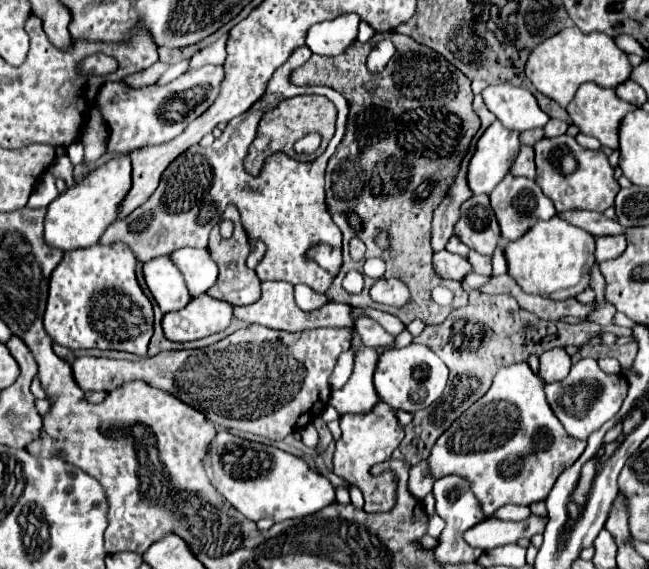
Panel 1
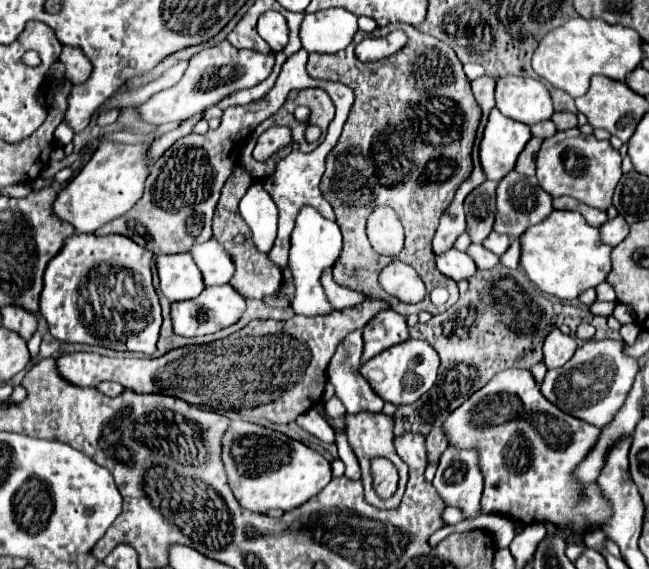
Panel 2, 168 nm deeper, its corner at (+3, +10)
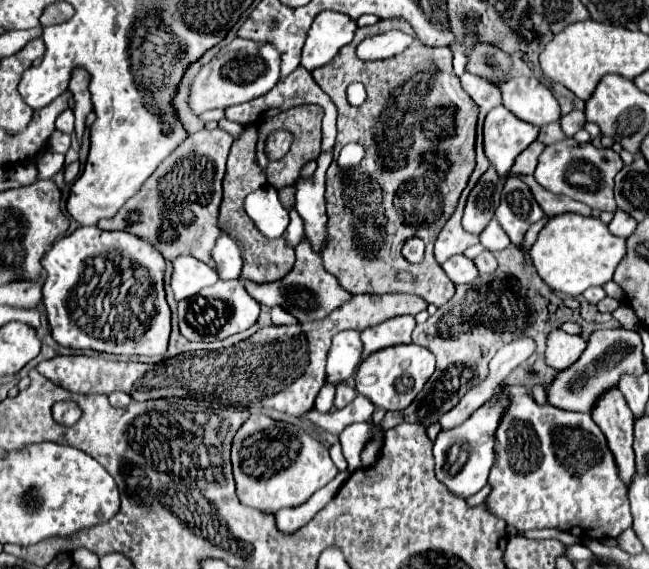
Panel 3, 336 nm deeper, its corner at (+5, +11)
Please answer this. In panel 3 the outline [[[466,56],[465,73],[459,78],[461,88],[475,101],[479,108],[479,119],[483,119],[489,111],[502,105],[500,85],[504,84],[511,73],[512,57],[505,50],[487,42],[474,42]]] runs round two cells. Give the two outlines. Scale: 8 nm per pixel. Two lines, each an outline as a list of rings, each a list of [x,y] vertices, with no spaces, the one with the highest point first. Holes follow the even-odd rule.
[[[474,42],[466,56],[465,72],[493,82],[497,87],[504,84],[511,73],[512,57],[505,50],[487,42]]]
[[[469,72],[463,73],[458,78],[461,88],[475,101],[477,108],[479,108],[479,119],[483,119],[485,115],[489,114],[489,111],[502,105],[500,87],[497,87],[493,82]]]

